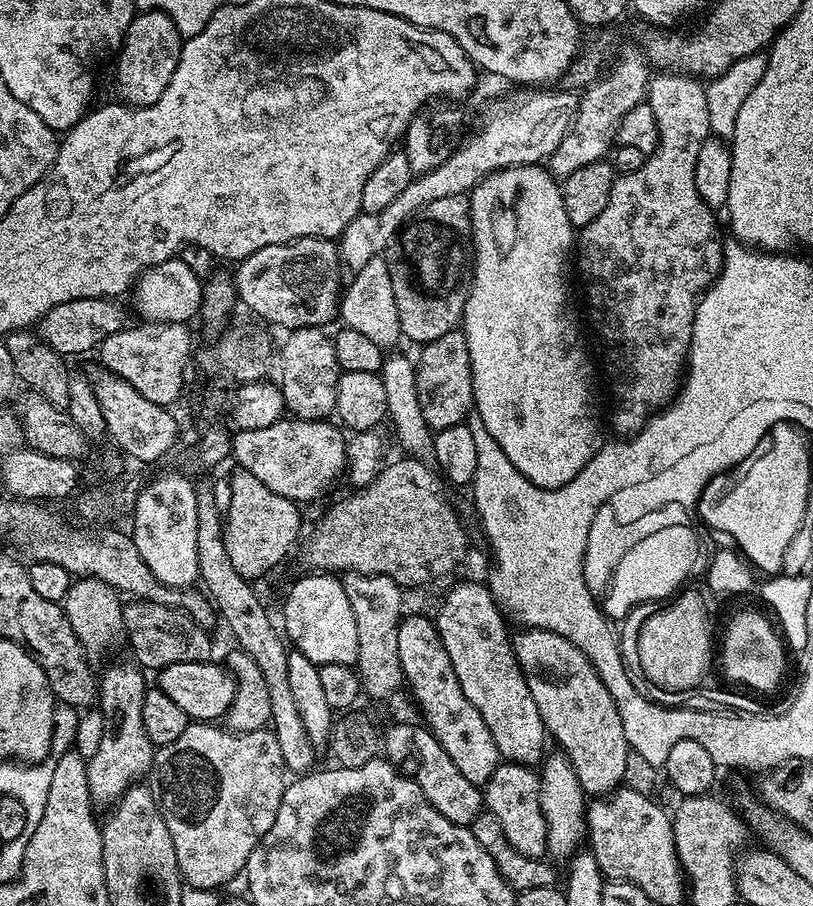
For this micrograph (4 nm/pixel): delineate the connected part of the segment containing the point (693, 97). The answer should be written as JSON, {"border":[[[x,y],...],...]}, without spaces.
{"border":[[[660,70],[655,73],[648,81],[648,94],[646,102],[650,106],[650,110],[654,110],[654,118],[658,122],[658,130],[660,131],[660,137],[658,138],[658,146],[653,152],[645,159],[642,170],[634,170],[634,174],[626,174],[625,176],[617,175],[616,180],[612,183],[612,189],[610,190],[610,202],[606,206],[606,210],[602,210],[602,214],[598,214],[598,218],[594,218],[594,222],[590,222],[585,228],[579,229],[578,232],[578,256],[580,252],[580,272],[584,275],[584,284],[588,287],[588,304],[592,307],[592,324],[596,327],[596,332],[600,335],[600,340],[604,343],[604,364],[602,360],[602,368],[608,371],[608,378],[612,382],[612,428],[616,431],[616,434],[621,434],[623,437],[631,437],[633,434],[640,431],[645,424],[648,423],[649,416],[665,409],[673,400],[676,399],[677,392],[682,387],[682,377],[686,372],[686,357],[688,354],[688,348],[692,344],[692,327],[694,326],[694,314],[696,313],[696,306],[698,298],[703,296],[708,291],[708,287],[716,280],[716,275],[720,273],[720,268],[724,264],[724,246],[725,241],[720,240],[720,228],[716,225],[717,213],[713,209],[709,208],[708,204],[700,197],[698,190],[696,189],[696,183],[694,182],[694,162],[698,162],[698,150],[702,146],[704,140],[709,139],[710,133],[708,127],[710,126],[710,113],[706,110],[706,94],[704,93],[705,85],[701,83],[697,77],[687,75],[682,72],[670,72],[667,70]]]}

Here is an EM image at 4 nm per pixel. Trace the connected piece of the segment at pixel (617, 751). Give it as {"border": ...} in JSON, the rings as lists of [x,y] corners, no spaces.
{"border":[[[524,628],[511,637],[512,649],[516,655],[518,666],[526,678],[526,686],[530,686],[530,698],[534,698],[534,706],[538,706],[538,714],[542,714],[545,729],[561,744],[562,752],[567,756],[577,775],[581,790],[592,798],[599,798],[619,787],[628,768],[630,749],[626,742],[626,734],[622,730],[622,718],[618,714],[618,706],[606,690],[602,678],[596,673],[596,667],[566,638],[541,628]]]}

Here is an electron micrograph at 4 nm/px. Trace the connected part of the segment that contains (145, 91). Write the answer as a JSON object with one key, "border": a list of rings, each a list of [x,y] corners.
{"border":[[[137,11],[124,35],[124,42],[118,49],[120,61],[116,64],[116,92],[123,103],[134,108],[145,108],[170,86],[174,70],[178,66],[182,37],[178,26],[164,12]]]}

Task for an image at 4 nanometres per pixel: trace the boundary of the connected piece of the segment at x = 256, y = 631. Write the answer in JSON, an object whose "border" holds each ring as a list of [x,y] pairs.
{"border":[[[197,483],[195,489],[198,506],[199,583],[218,611],[219,619],[221,616],[228,623],[233,638],[240,643],[237,644],[239,651],[250,654],[250,658],[258,662],[262,674],[266,677],[266,688],[270,690],[270,714],[272,715],[270,727],[278,738],[278,750],[284,759],[283,767],[289,773],[292,771],[292,774],[307,774],[313,771],[315,764],[312,763],[316,760],[318,748],[310,742],[306,734],[306,726],[302,726],[302,718],[298,715],[298,706],[290,690],[290,681],[286,678],[289,645],[278,628],[276,633],[276,628],[272,625],[272,620],[268,617],[259,594],[252,589],[255,588],[253,581],[244,580],[242,574],[234,570],[234,562],[230,562],[230,554],[226,554],[224,545],[226,524],[222,519],[222,512],[214,504],[211,483]]]}

